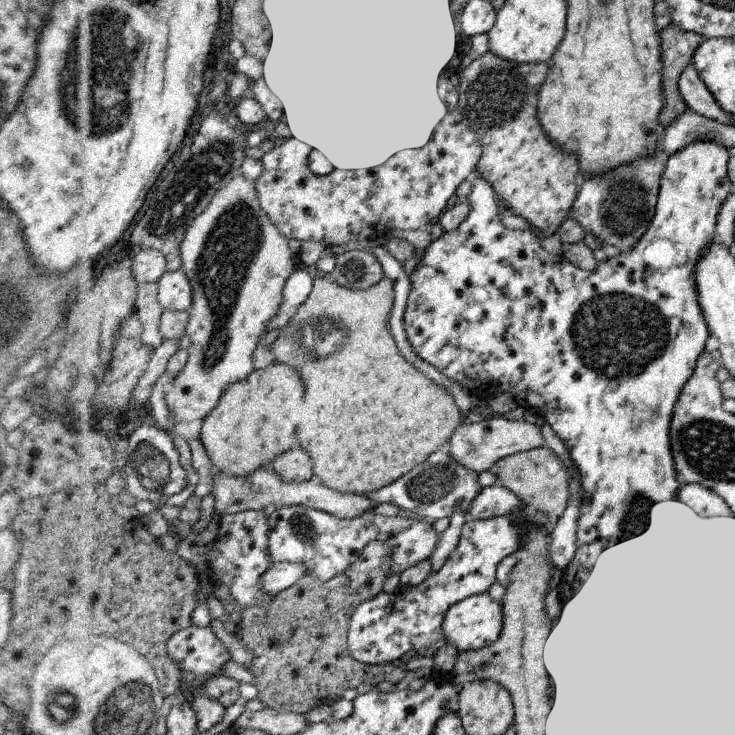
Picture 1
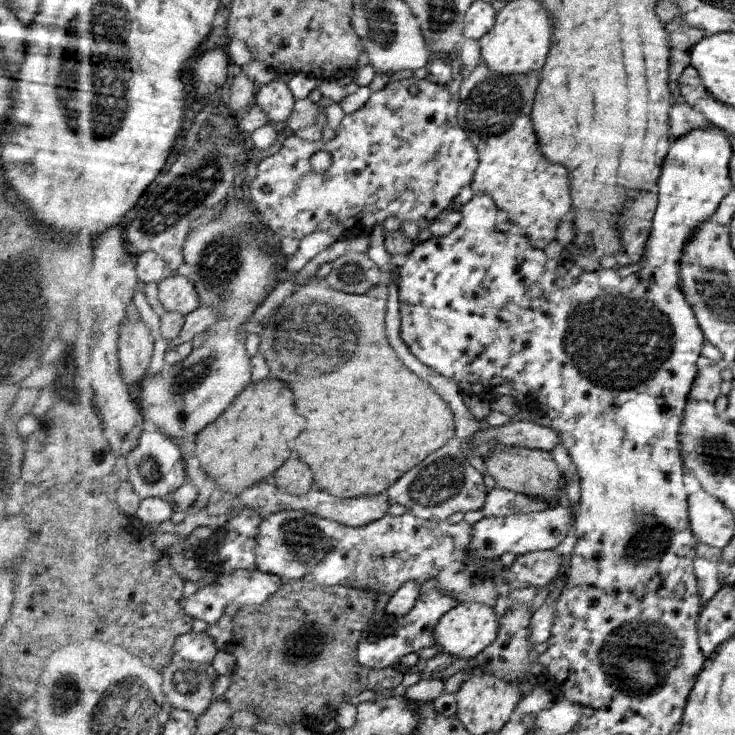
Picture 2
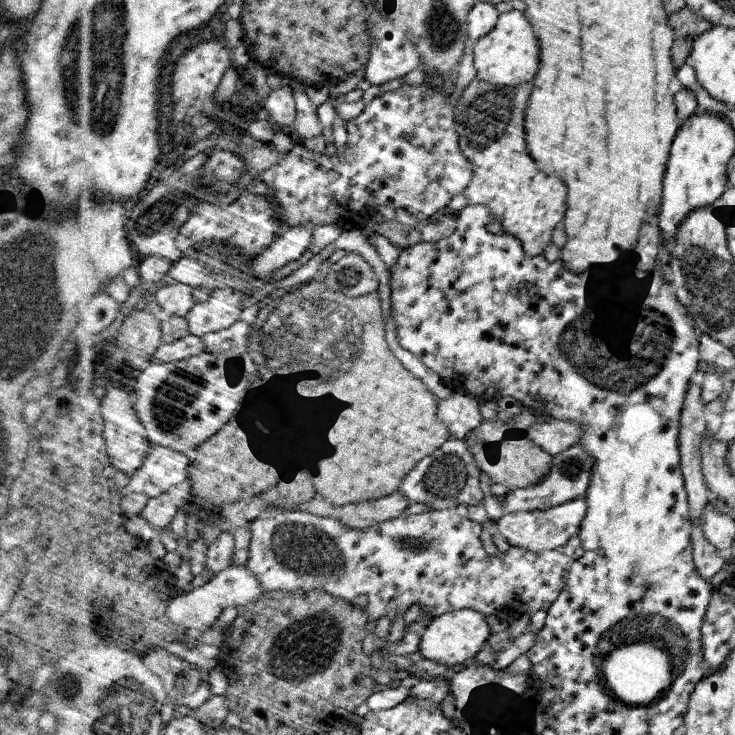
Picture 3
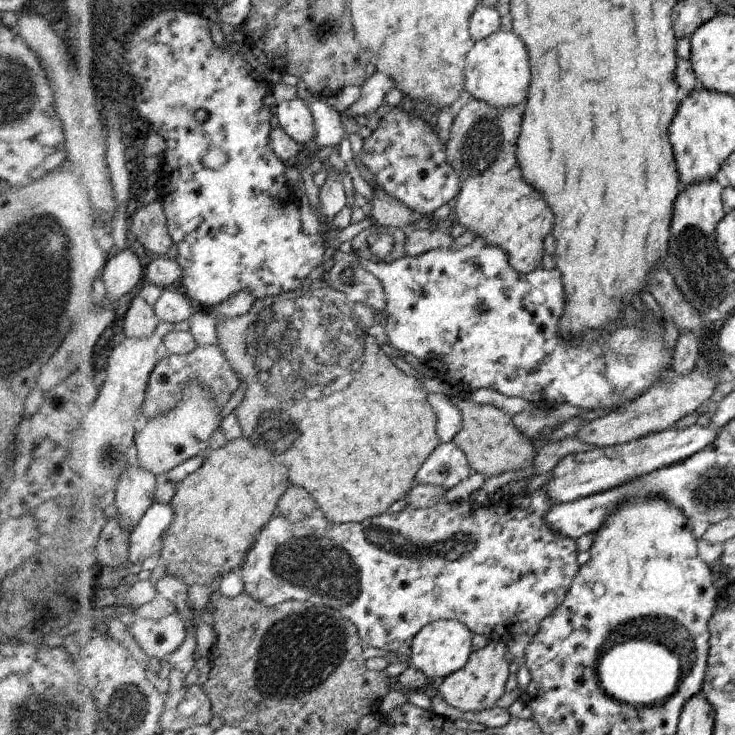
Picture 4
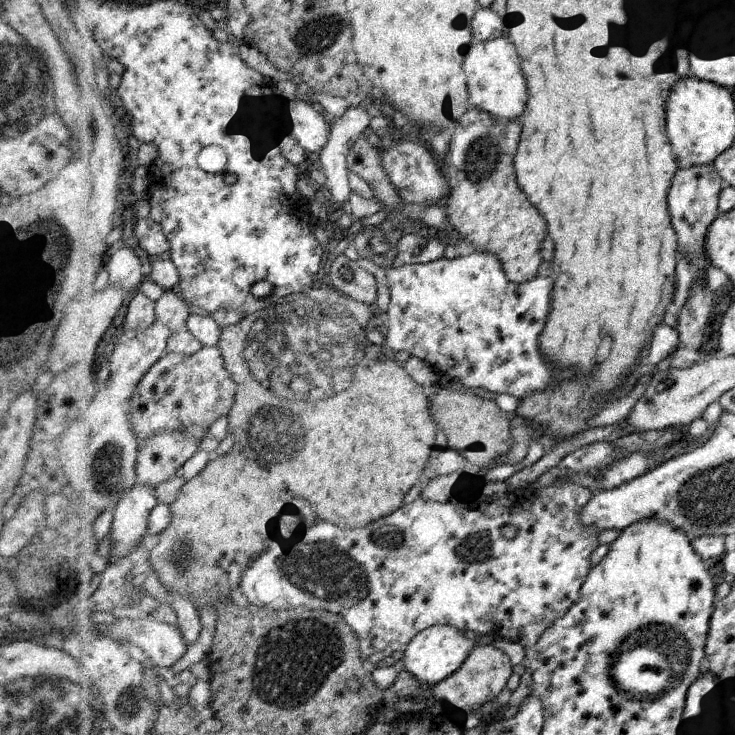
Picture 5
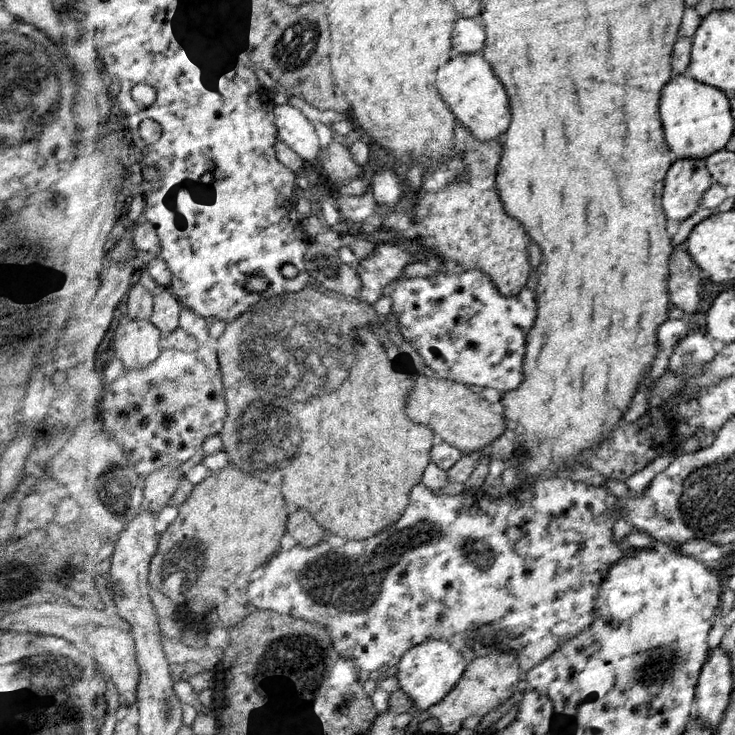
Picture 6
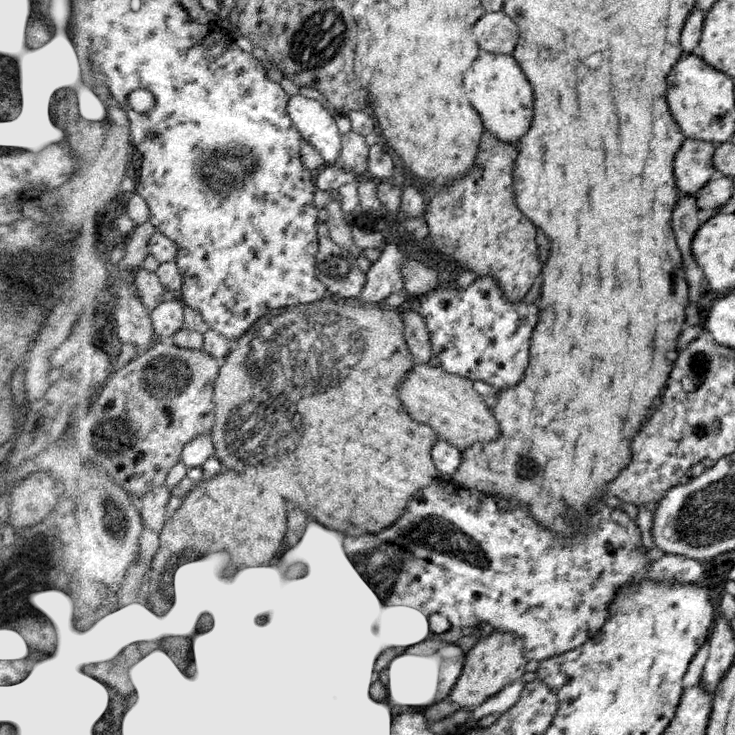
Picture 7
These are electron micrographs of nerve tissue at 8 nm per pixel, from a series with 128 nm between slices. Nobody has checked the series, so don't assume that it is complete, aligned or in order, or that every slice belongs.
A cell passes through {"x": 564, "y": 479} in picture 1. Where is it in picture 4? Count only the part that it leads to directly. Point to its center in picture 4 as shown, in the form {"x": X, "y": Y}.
{"x": 493, "y": 445}

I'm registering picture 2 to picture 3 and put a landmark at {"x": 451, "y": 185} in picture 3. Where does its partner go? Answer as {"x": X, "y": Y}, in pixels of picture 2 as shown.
{"x": 451, "y": 185}

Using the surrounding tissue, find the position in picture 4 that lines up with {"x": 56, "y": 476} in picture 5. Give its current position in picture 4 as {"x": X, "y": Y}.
{"x": 56, "y": 476}

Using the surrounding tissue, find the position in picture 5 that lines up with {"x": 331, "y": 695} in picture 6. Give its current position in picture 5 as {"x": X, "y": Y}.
{"x": 336, "y": 688}

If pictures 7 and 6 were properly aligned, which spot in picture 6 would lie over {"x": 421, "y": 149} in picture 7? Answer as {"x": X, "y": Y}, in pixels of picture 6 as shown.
{"x": 397, "y": 157}

